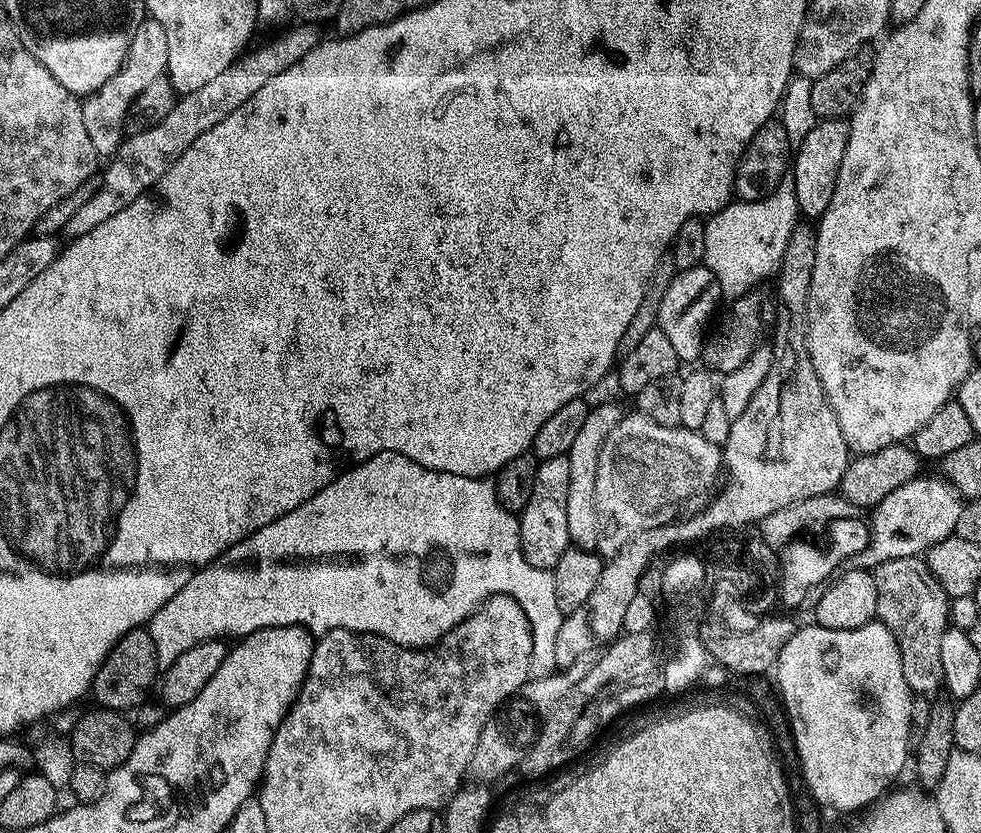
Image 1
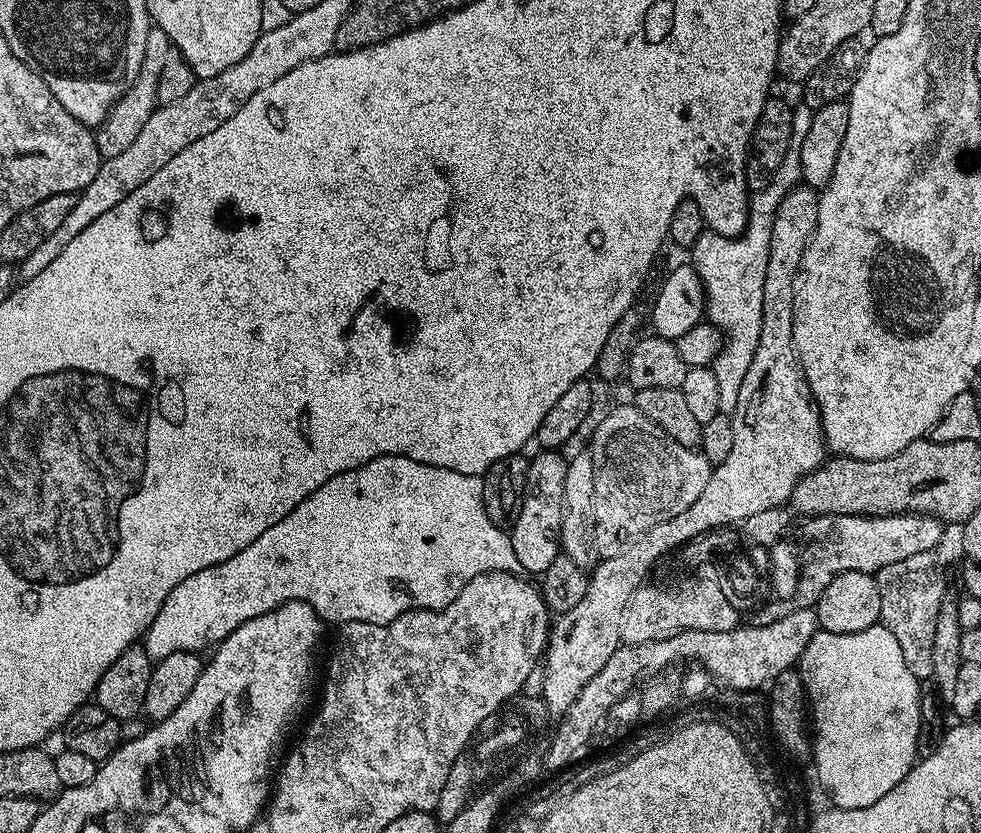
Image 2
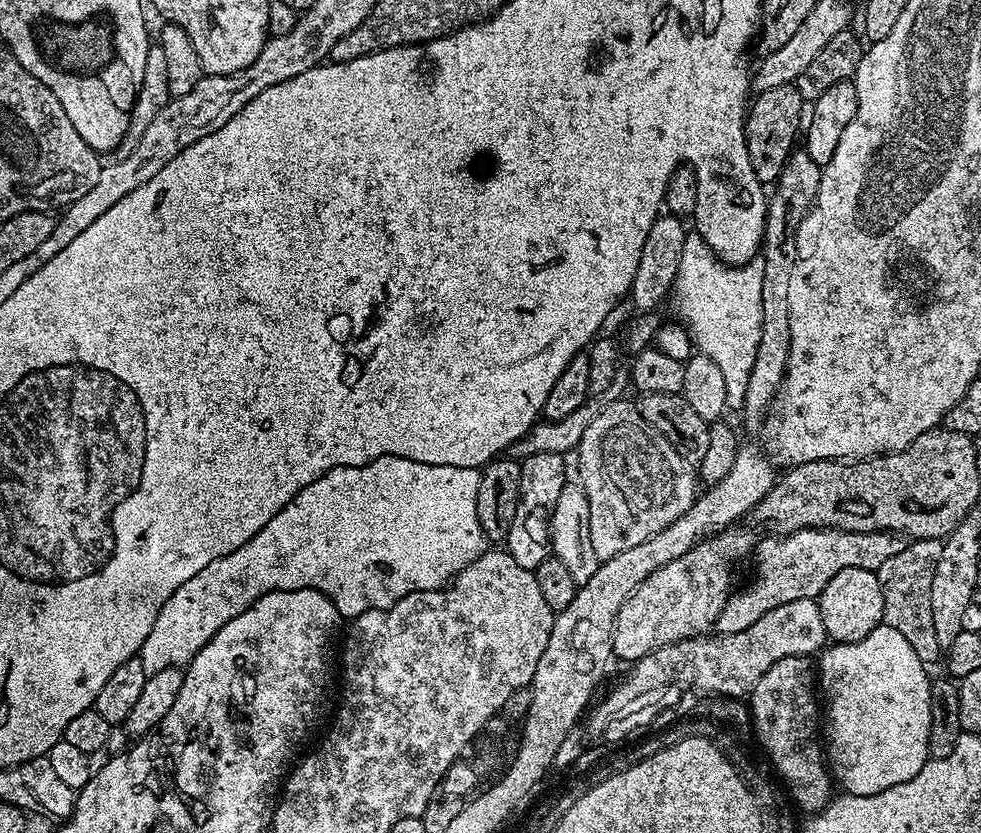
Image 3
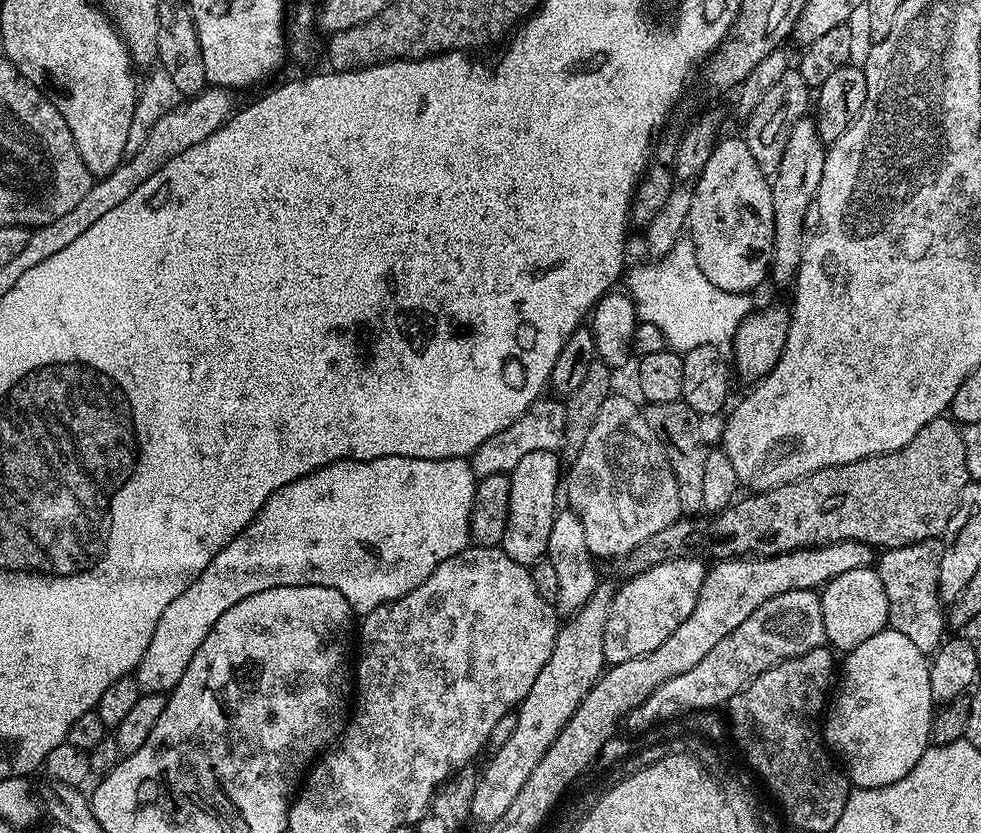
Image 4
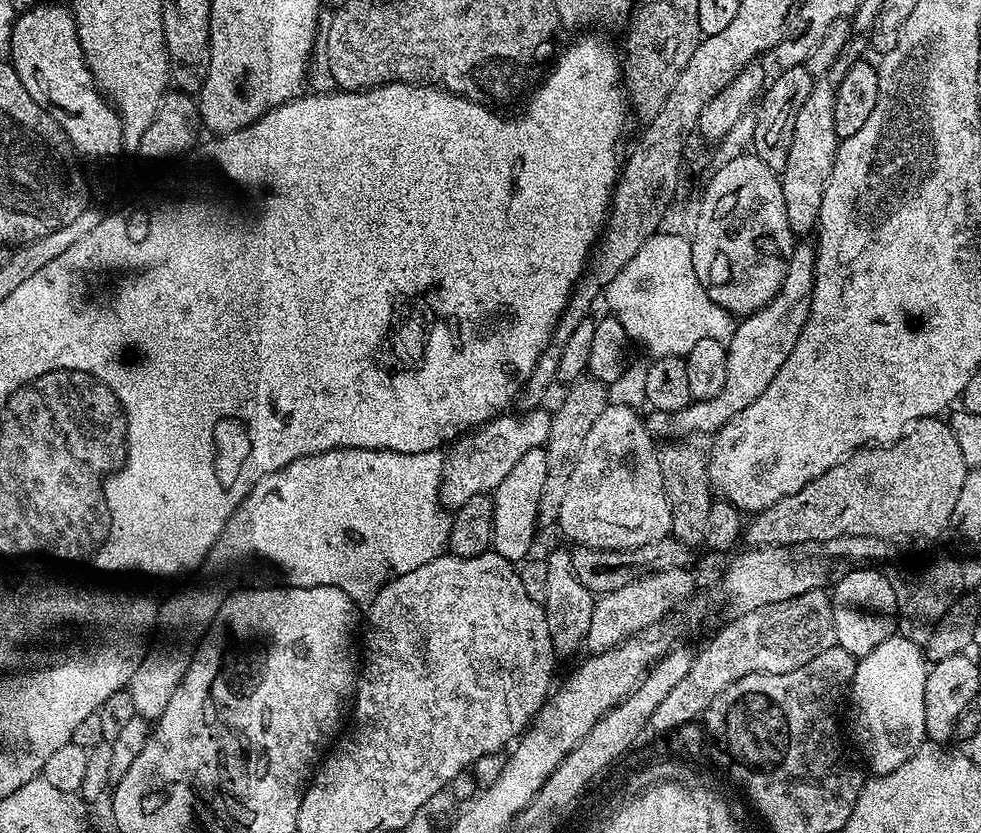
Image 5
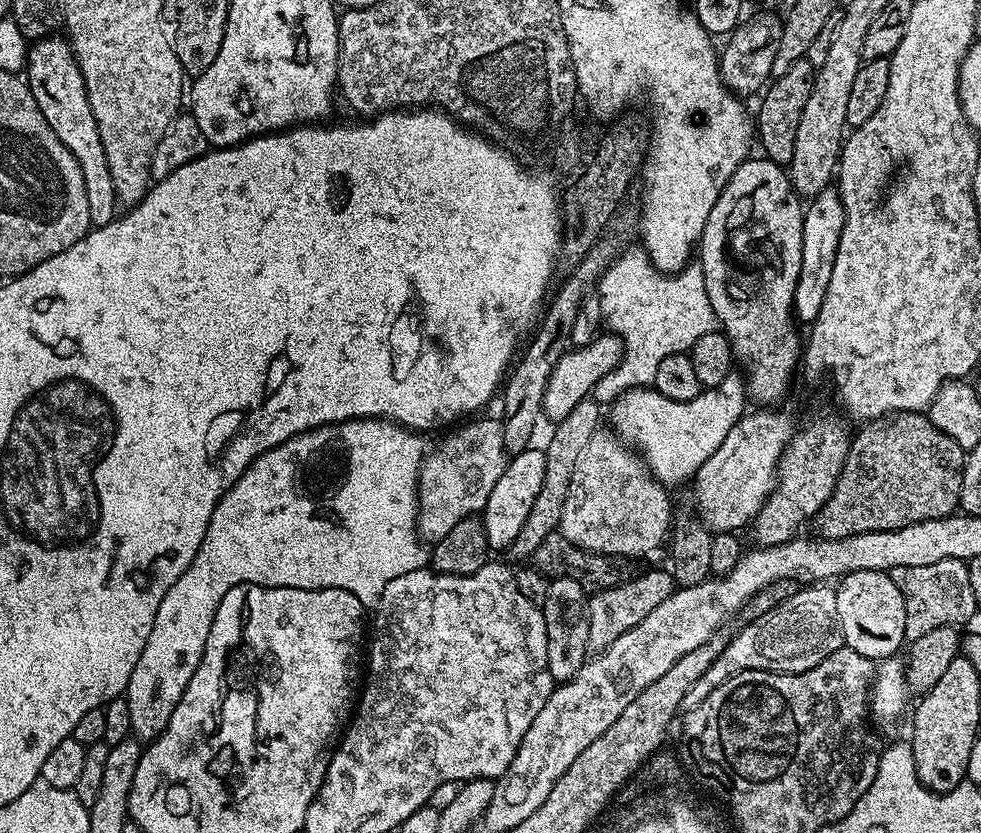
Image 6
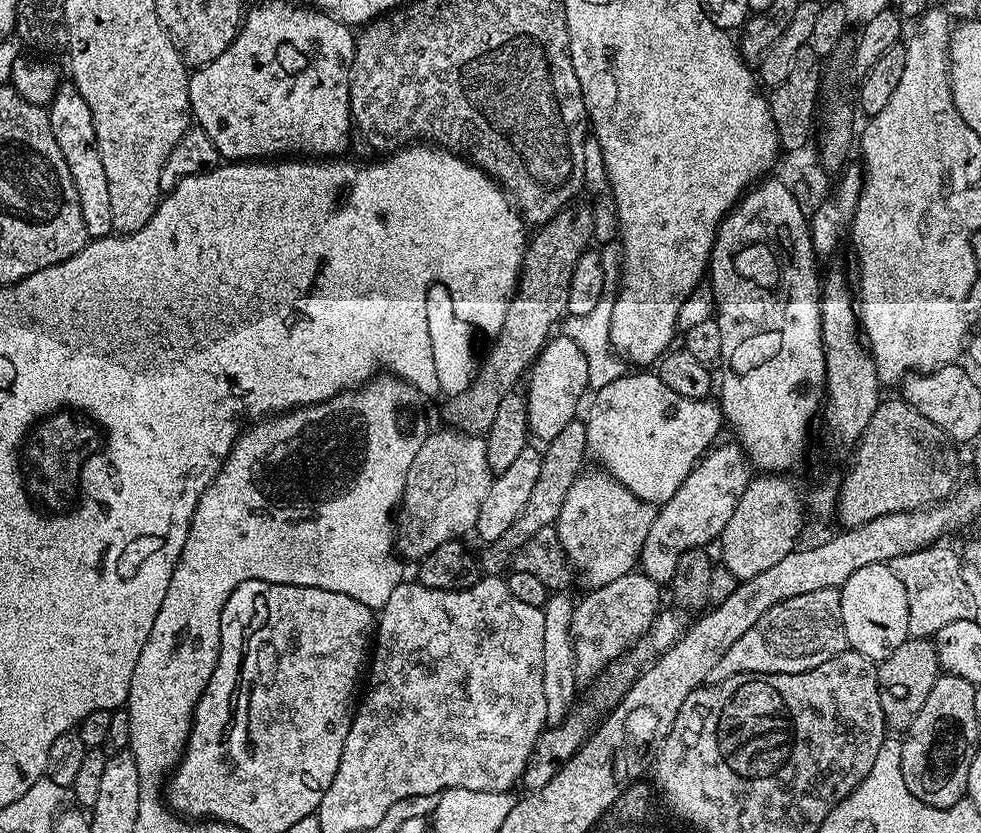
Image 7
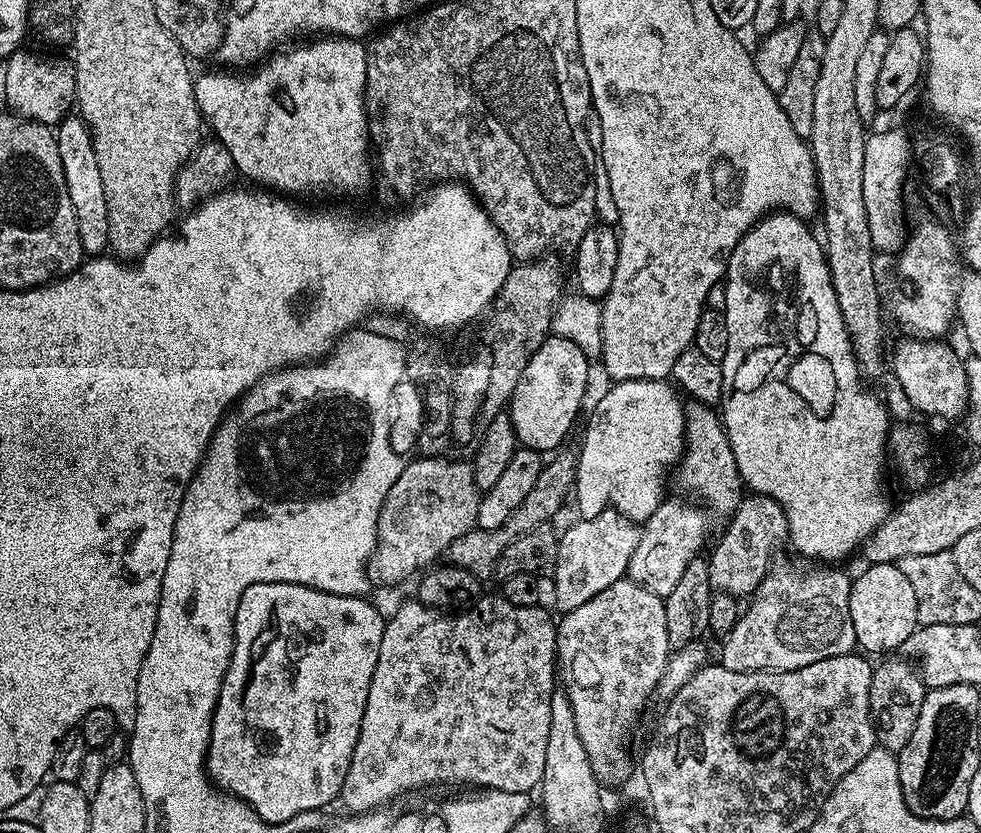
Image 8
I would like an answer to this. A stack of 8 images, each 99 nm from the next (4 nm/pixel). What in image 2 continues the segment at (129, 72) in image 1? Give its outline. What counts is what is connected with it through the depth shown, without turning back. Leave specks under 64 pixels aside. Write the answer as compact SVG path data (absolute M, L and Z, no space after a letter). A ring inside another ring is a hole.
M155 26L149 27L146 34L146 50L142 54L142 66L131 77L130 83L121 91L119 98L106 114L104 121L95 129L94 135L98 154L101 161L115 158L118 154L123 154L128 147L135 142L142 126L152 118L153 112L158 105L158 77L162 75L162 69L166 63L166 58L174 54L174 45L170 38L160 28Z

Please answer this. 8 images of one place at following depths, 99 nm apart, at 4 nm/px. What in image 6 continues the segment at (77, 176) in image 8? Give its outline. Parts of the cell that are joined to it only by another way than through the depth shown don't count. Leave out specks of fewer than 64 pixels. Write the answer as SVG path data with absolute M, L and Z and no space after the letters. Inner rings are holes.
M53 34L47 40L37 40L29 47L26 79L34 94L34 102L38 102L38 110L42 110L42 118L50 122L50 130L54 130L62 146L66 146L66 150L74 154L82 170L82 182L86 186L86 206L90 206L92 228L101 228L118 215L114 178L106 162L106 150L98 134L96 116L90 110L82 70L72 52L71 44L67 39L60 37L59 40L58 37L59 35Z

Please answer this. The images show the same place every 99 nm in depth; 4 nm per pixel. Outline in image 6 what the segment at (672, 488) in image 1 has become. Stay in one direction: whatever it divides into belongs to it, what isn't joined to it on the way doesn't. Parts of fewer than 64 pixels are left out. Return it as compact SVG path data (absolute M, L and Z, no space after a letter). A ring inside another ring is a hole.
M598 430L586 442L574 474L570 474L570 490L566 494L566 506L562 506L558 531L574 542L574 546L588 552L617 558L644 556L669 539L674 519L668 492L615 432Z

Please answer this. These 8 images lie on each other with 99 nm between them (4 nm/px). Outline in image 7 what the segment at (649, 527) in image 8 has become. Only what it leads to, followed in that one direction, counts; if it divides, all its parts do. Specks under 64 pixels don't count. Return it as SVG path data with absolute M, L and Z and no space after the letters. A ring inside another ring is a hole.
M717 443L696 465L686 482L674 490L674 498L659 505L650 534L642 542L638 561L639 571L650 577L655 584L671 585L678 570L678 560L686 550L704 548L726 530L726 522L734 515L734 508L754 475L754 465L739 443Z

